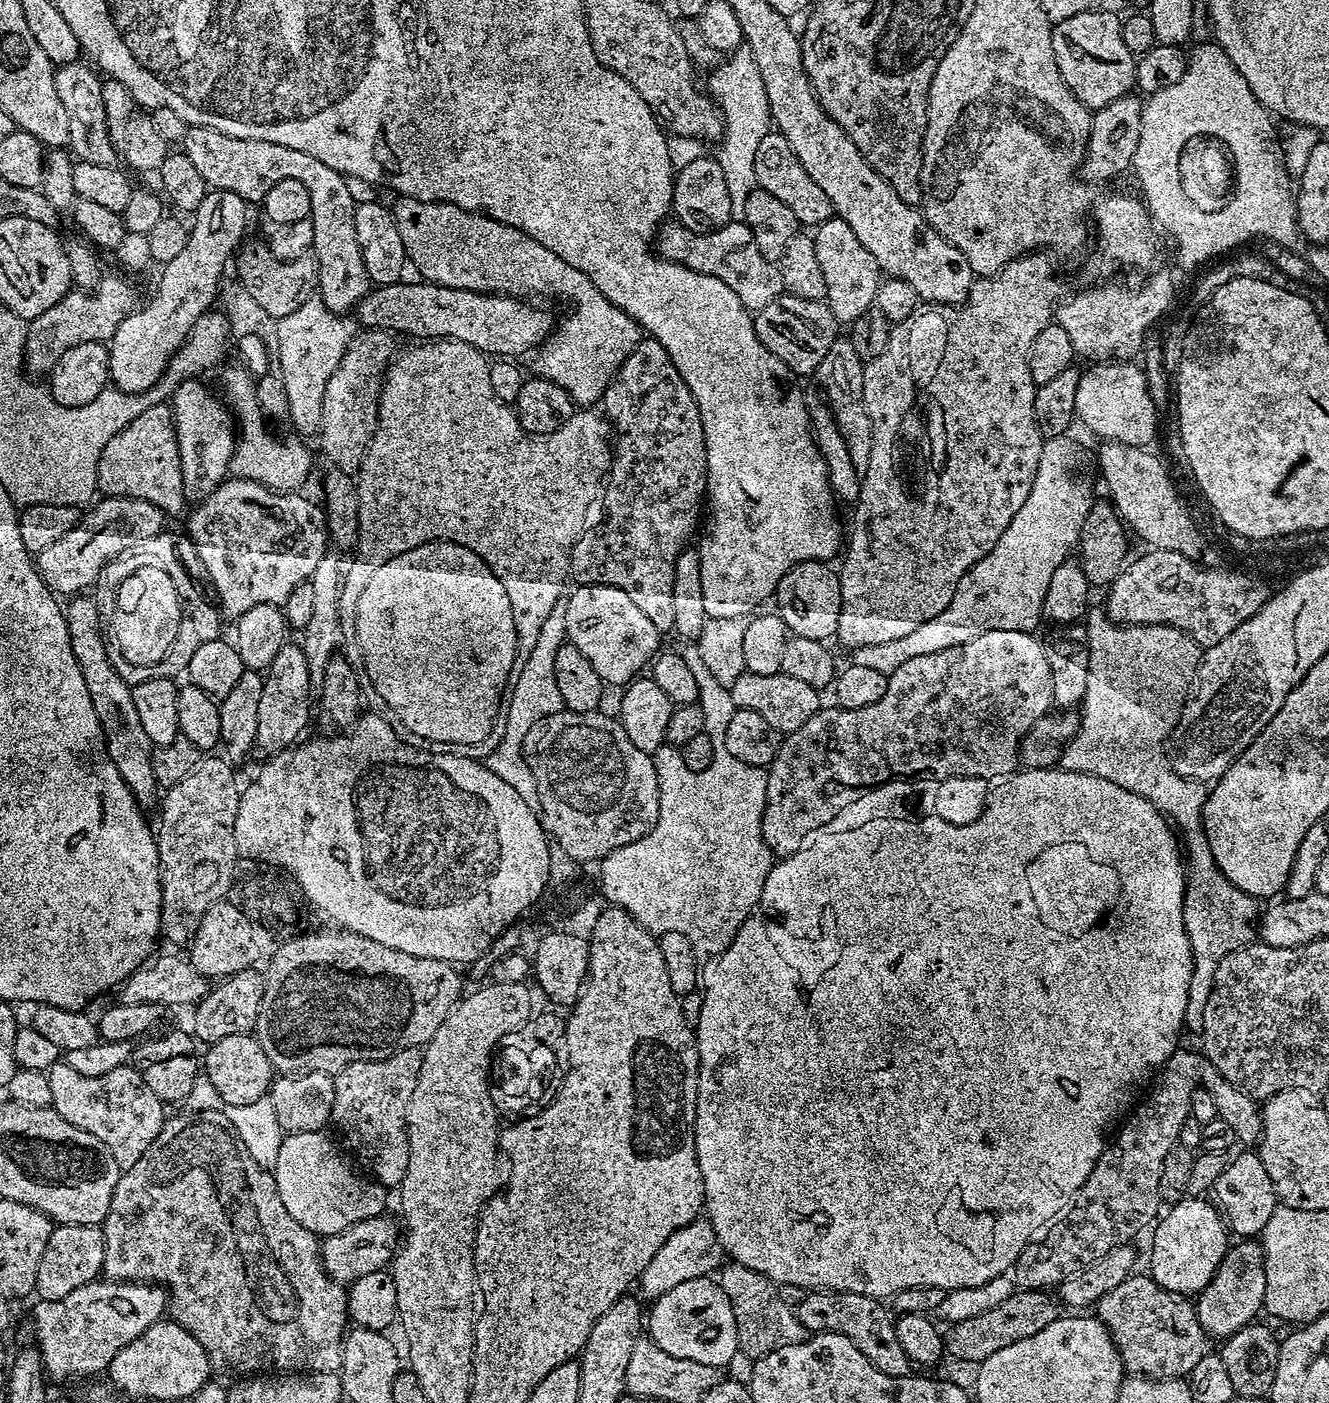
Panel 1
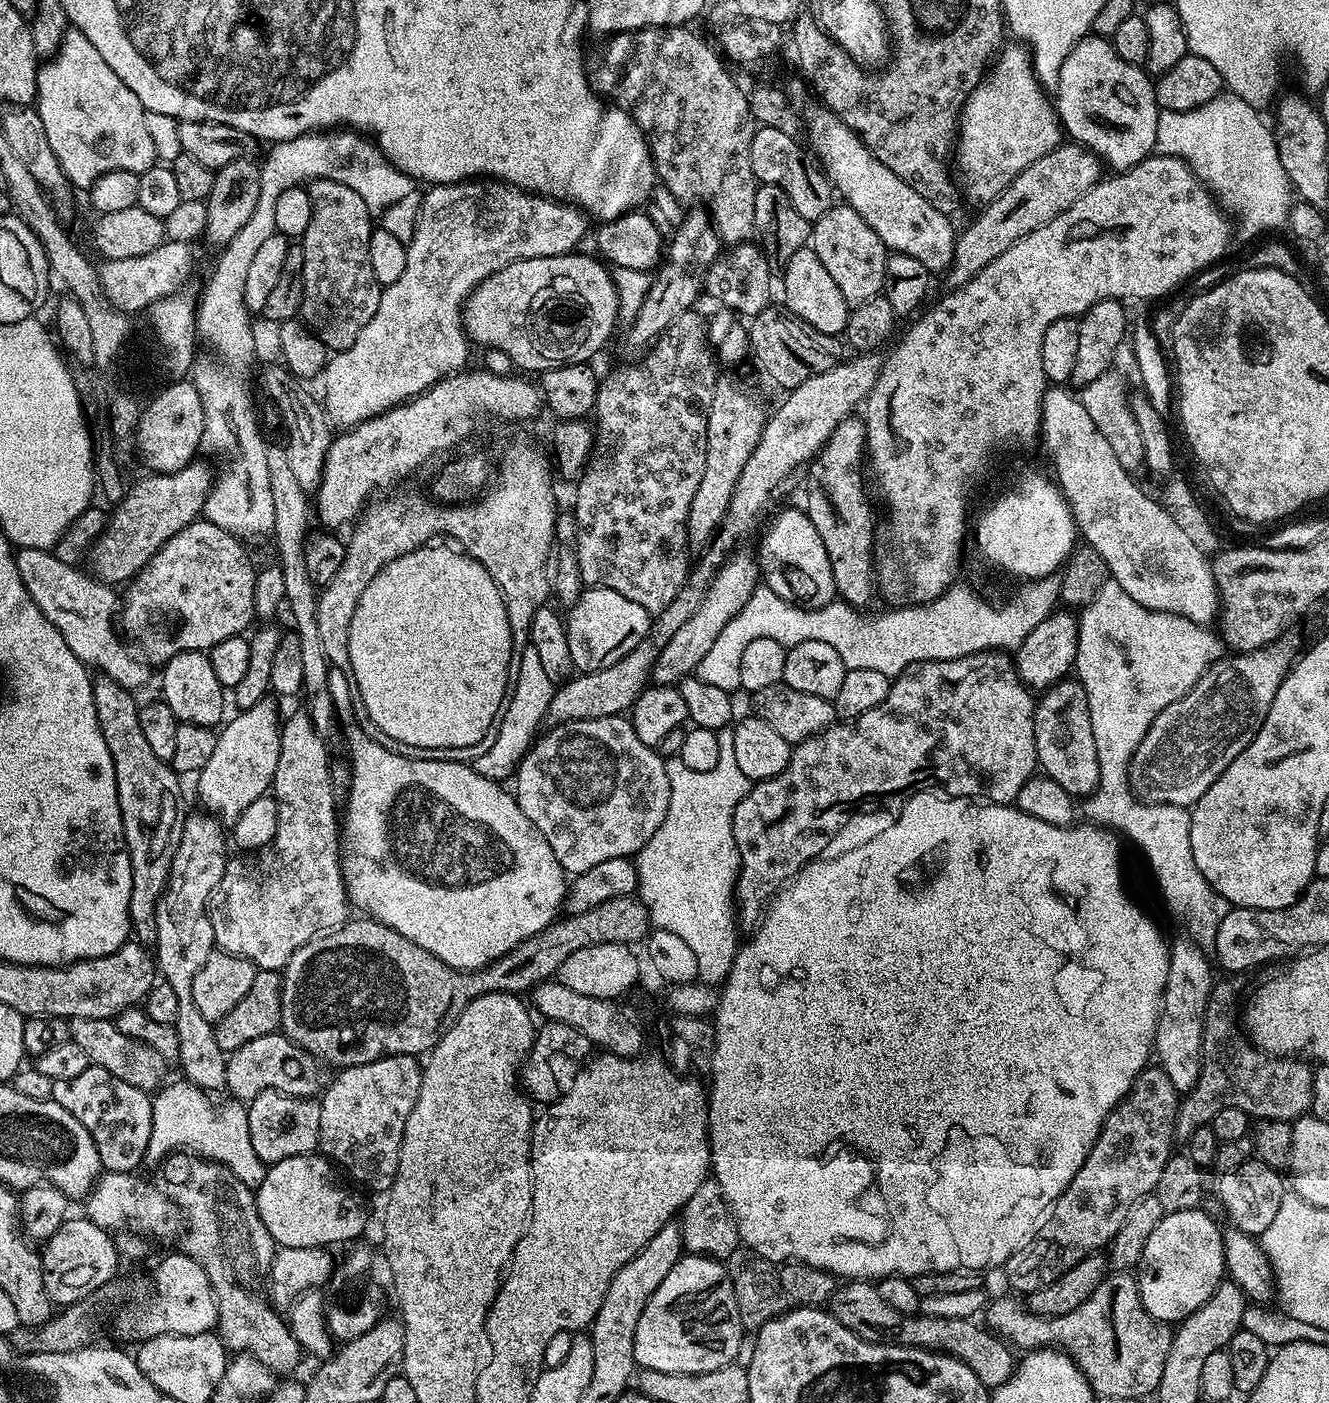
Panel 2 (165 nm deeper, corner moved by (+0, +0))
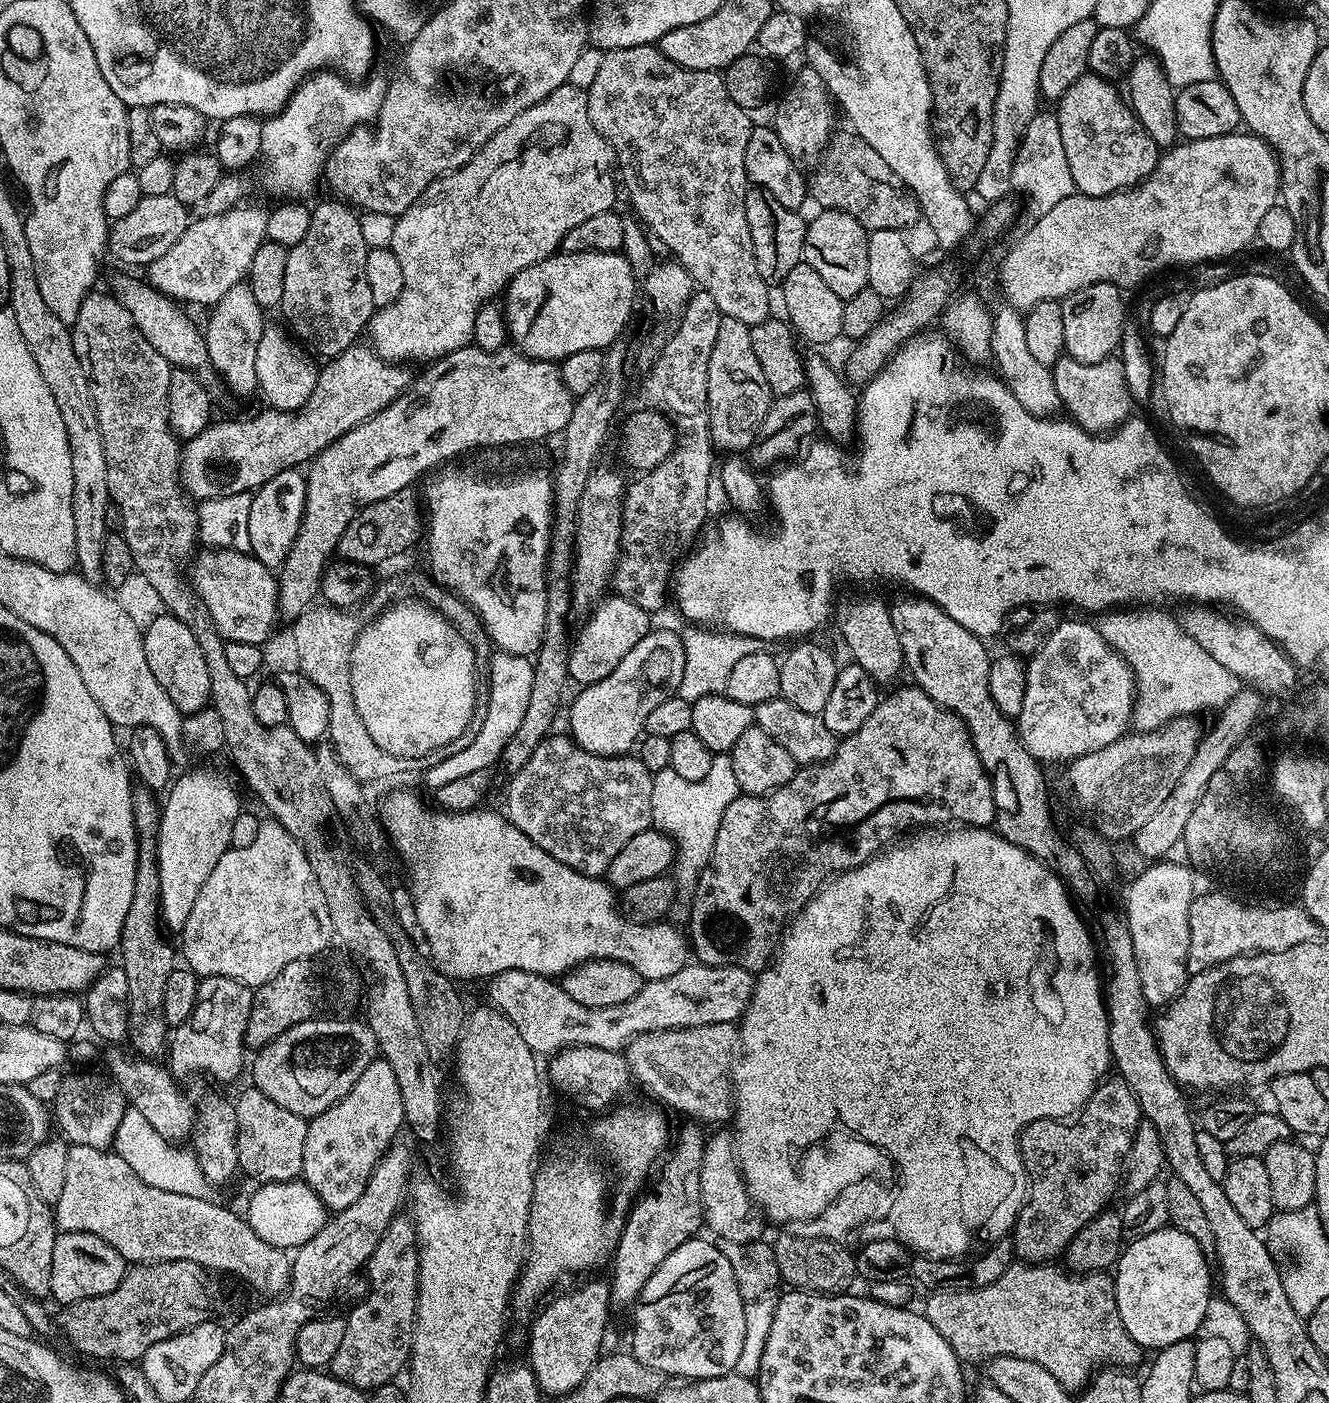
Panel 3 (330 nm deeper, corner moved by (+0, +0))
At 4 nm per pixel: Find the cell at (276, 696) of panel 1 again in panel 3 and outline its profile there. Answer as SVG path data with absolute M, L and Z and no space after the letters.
M188 772L185 776L177 775L174 783L167 789L168 797L162 800L160 820L160 839L158 841L158 859L160 861L160 919L169 933L183 933L186 918L210 878L210 870L218 866L218 858L232 847L232 831L236 819L240 817L242 805L236 788L224 776L216 772Z

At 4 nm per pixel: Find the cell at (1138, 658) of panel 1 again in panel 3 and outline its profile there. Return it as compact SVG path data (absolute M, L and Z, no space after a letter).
M1109 610L1099 617L1098 627L1102 638L1106 638L1109 644L1120 653L1125 661L1132 667L1132 671L1136 673L1136 702L1132 711L1132 724L1140 730L1151 730L1160 728L1164 724L1169 724L1171 720L1179 716L1196 716L1200 712L1208 712L1211 708L1223 710L1228 707L1228 703L1240 693L1242 681L1234 674L1230 674L1230 670L1226 670L1226 666L1222 666L1222 662L1218 662L1218 658L1214 658L1210 654L1206 654L1206 650L1202 650L1202 646L1198 646L1198 642L1194 642L1194 638L1190 638L1190 634L1184 632L1183 627L1172 616L1167 616L1164 610Z

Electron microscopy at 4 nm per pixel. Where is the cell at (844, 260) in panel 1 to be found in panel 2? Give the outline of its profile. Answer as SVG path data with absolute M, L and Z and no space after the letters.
M843 202L826 210L826 214L811 225L810 247L814 254L818 254L822 266L826 266L830 278L834 278L838 290L842 290L842 298L846 298L848 305L861 304L883 293L886 262L890 253L884 247L882 238L878 238L878 234L866 226L858 210Z

